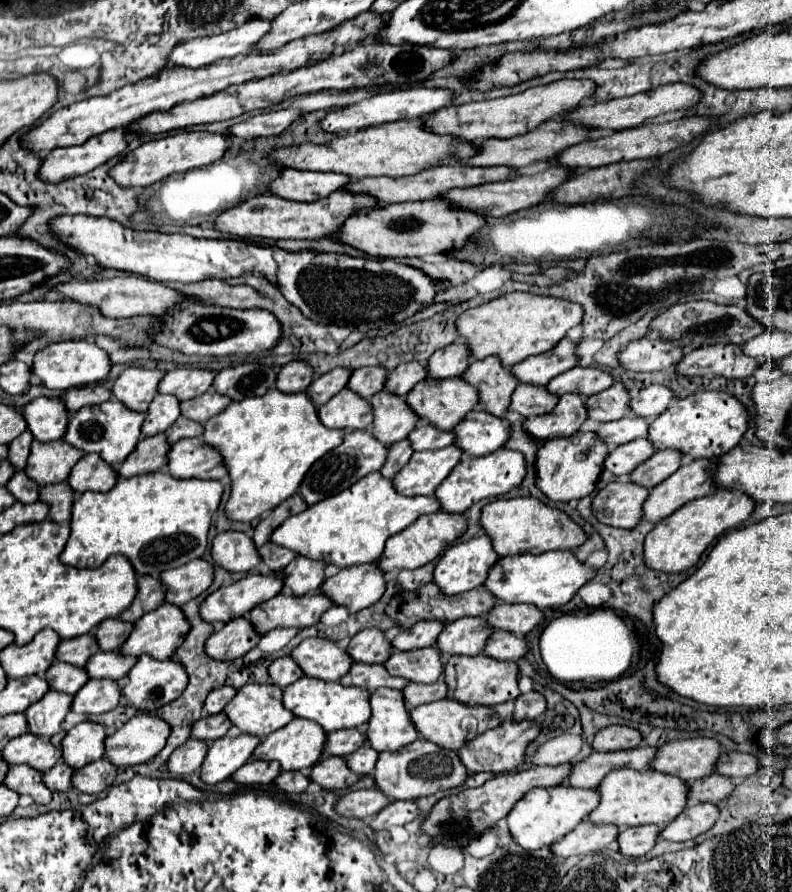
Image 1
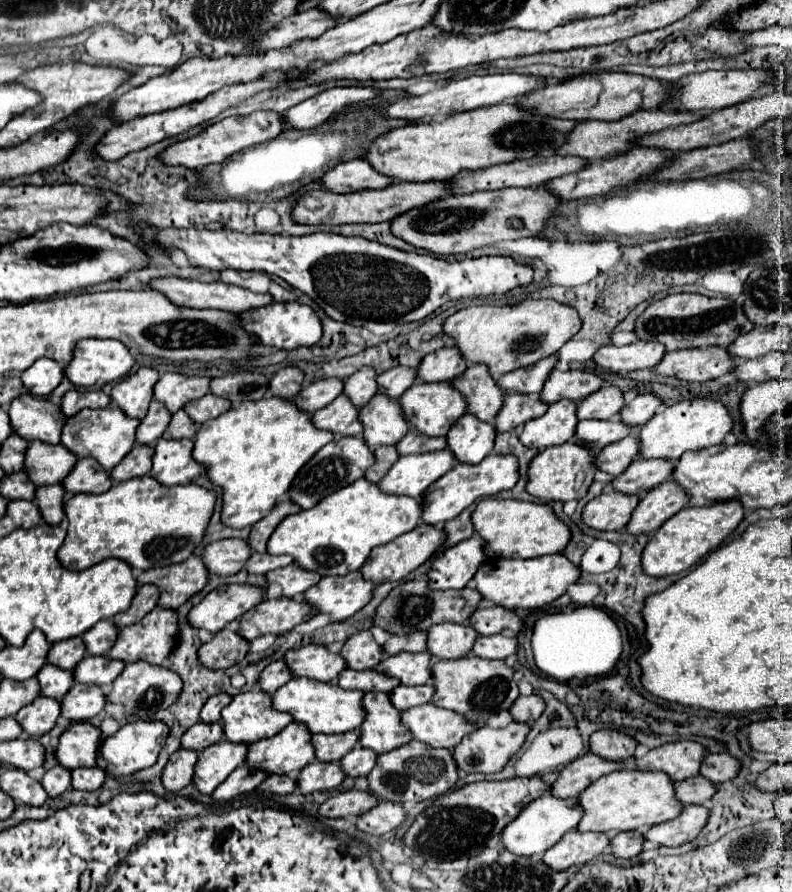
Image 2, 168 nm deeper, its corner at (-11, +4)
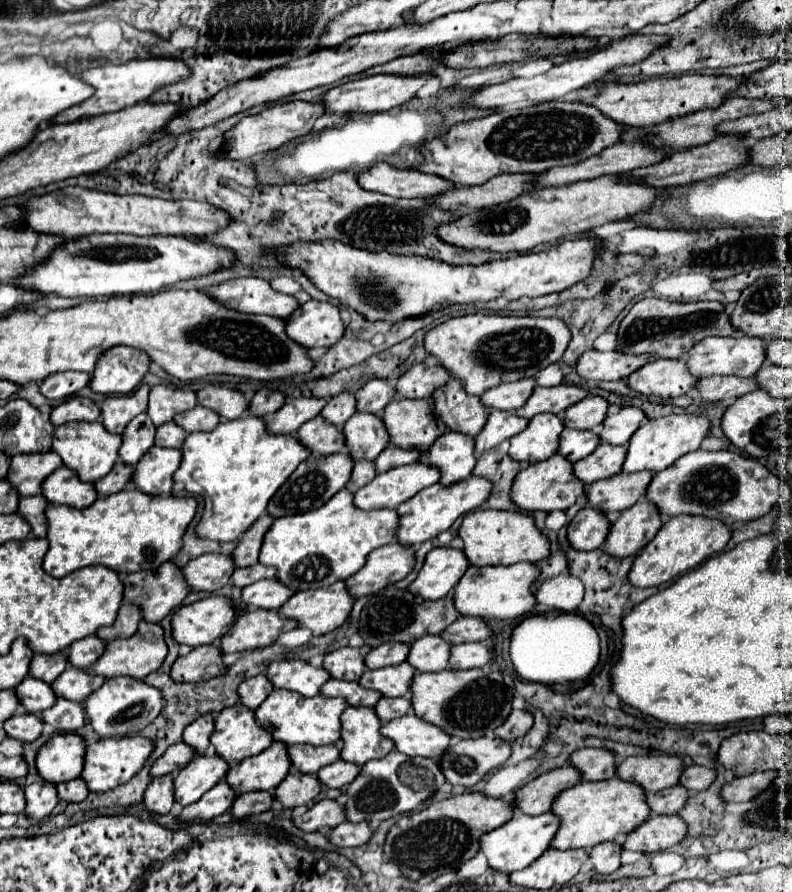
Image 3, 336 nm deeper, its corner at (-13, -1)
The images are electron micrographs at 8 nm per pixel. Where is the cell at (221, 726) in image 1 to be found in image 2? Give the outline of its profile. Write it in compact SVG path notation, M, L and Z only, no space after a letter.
M197 722L195 726L191 726L191 730L187 730L183 734L181 748L201 752L203 748L219 742L221 738L223 738L223 726L221 724L203 724L203 722Z

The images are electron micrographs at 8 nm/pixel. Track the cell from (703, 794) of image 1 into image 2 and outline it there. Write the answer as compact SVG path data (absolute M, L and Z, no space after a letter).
M691 776L683 782L675 782L675 796L679 798L679 802L687 804L705 804L713 794L715 794L715 784L709 782L707 778L699 776Z

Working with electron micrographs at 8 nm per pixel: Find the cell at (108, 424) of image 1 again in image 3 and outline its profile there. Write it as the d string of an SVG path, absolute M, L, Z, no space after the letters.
M71 421L65 423L61 427L55 429L55 437L53 437L53 451L59 453L59 457L63 459L65 467L75 469L79 473L79 477L83 481L99 481L103 479L115 465L117 457L119 457L119 449L121 449L123 437L121 435L113 435L105 429L103 423L93 421L93 423L85 423L85 421Z

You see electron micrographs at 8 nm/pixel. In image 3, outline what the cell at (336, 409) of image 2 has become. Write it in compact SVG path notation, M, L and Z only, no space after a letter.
M321 415L307 421L299 431L297 437L303 445L307 445L313 453L339 453L345 449L345 435L339 427L327 423Z

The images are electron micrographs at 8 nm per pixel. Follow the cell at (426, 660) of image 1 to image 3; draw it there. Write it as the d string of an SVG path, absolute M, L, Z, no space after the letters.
M405 661L399 665L389 665L373 671L367 669L359 683L367 689L381 691L385 697L405 697L411 691L411 681L415 673L417 671Z

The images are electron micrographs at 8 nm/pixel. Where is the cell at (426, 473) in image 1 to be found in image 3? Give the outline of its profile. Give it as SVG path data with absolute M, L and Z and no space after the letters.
M411 463L379 473L369 485L355 493L359 509L397 509L401 503L417 495L421 489L439 483L441 473L433 465Z

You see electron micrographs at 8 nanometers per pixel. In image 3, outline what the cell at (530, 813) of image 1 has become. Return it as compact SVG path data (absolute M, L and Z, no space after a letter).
M517 811L517 815L511 821L489 831L489 835L481 839L481 851L487 855L491 869L501 873L513 873L529 867L535 859L539 859L549 849L559 827L561 819L553 811L547 811L543 815L525 815L523 811Z

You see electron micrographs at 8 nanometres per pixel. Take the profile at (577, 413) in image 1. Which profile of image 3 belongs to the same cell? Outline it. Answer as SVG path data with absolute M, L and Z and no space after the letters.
M553 413L535 415L523 433L511 437L509 455L523 463L537 463L549 459L559 451L559 437L563 429L563 417Z

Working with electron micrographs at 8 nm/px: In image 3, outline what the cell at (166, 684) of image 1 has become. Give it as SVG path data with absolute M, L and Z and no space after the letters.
M123 675L121 679L107 679L101 689L97 689L89 699L85 701L85 713L91 721L93 729L101 737L121 737L121 735L133 735L145 729L163 709L163 695L161 689L141 681L141 679L129 679Z

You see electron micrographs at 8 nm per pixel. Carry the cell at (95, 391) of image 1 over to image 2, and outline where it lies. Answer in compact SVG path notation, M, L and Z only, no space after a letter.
M69 390L61 400L61 410L65 416L73 416L83 408L107 408L109 396L101 390Z

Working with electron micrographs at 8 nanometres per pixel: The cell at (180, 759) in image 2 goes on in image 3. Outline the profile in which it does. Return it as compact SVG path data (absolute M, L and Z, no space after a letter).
M163 775L157 777L149 783L149 791L145 791L143 803L147 805L149 811L153 813L169 813L175 803L175 785L173 785L173 775Z

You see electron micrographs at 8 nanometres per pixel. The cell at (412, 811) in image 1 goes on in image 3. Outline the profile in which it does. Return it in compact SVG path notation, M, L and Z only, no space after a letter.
M345 821L333 829L331 841L337 847L359 847L359 845L365 845L373 833L375 833L375 829L365 821L361 821L361 823Z

